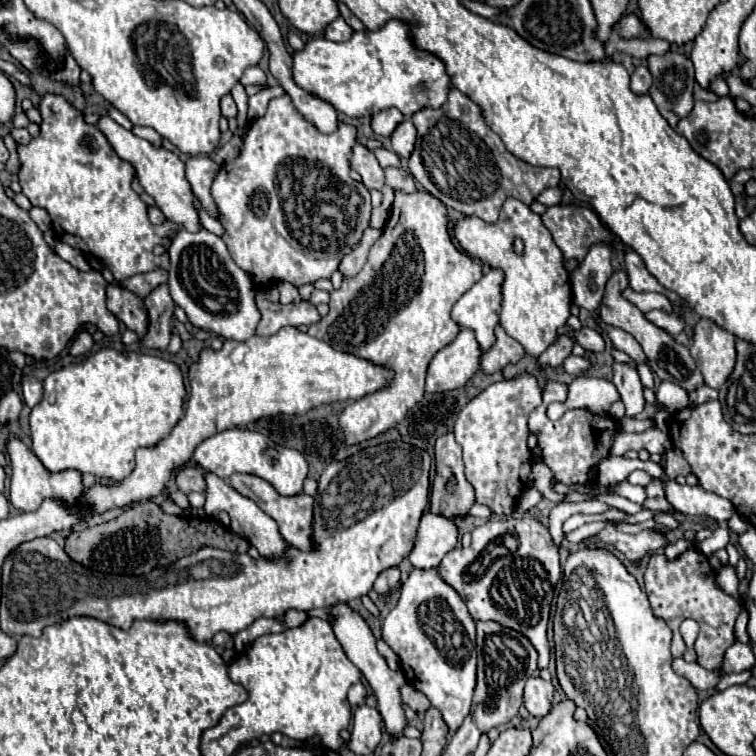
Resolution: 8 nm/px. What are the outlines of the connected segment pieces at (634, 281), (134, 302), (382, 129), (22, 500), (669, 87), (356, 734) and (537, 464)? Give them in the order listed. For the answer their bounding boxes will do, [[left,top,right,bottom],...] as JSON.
[[624,249,662,293],[108,285,146,337],[372,109,404,137],[8,437,86,511],[648,51,694,127],[348,705,382,755],[530,459,564,504]]

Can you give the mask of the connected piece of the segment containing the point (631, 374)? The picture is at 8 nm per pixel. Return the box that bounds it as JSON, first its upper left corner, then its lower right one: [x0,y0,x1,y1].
[612,361,644,417]

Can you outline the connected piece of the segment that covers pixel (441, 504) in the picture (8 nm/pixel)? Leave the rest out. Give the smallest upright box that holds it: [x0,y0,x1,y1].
[430,433,476,519]

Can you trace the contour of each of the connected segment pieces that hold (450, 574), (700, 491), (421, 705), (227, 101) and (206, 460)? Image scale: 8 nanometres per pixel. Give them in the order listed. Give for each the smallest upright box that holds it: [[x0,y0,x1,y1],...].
[[438,517,562,667],[660,477,734,521],[400,685,430,713],[220,93,238,119],[192,427,308,497]]

